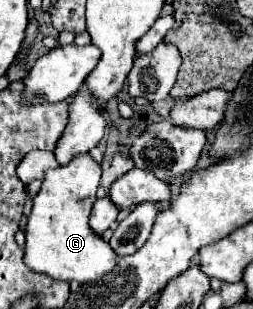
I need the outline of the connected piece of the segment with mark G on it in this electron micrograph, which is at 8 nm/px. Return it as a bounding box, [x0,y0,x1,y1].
[25,155,119,283]

